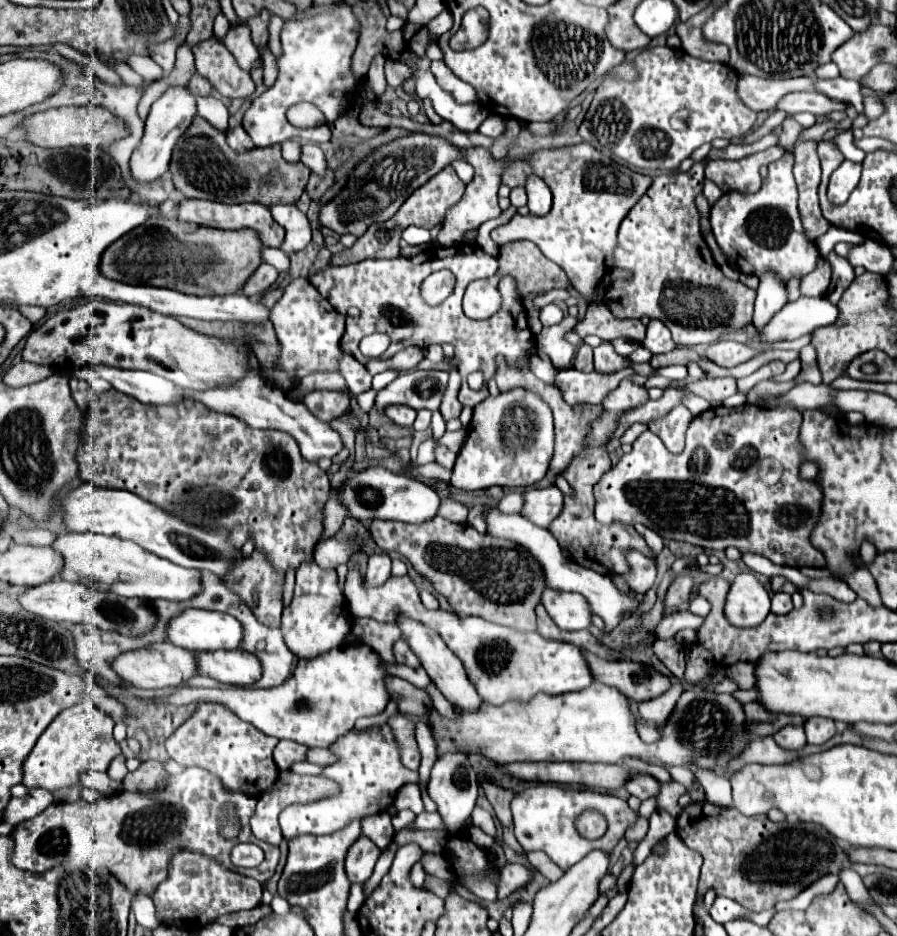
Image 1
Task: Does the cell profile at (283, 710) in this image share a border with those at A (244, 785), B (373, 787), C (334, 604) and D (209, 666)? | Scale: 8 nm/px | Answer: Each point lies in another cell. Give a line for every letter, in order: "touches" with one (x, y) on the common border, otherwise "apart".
A: touches (240, 717)
B: touches (341, 735)
C: touches (320, 654)
D: touches (241, 685)

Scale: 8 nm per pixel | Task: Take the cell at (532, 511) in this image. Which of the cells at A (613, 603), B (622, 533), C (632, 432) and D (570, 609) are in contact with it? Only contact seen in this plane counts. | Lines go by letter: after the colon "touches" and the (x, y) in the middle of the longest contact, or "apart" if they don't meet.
A: touches (532, 521)
B: touches (558, 514)
C: apart
D: apart

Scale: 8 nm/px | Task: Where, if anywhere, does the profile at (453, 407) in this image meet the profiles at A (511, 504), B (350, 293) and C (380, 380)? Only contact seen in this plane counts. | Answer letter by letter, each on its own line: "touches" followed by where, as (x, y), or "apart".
A: apart
B: touches (459, 387)
C: apart

